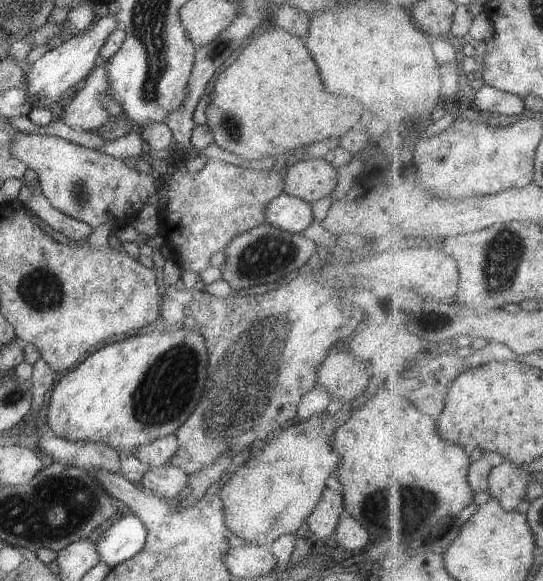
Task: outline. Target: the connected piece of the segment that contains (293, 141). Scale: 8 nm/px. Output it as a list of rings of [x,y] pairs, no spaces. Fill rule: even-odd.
[[[268,24],[254,33],[245,42],[245,45],[234,55],[234,61],[231,62],[224,71],[219,73],[214,82],[212,94],[209,96],[209,101],[205,109],[205,117],[207,119],[206,125],[212,132],[213,142],[220,147],[222,151],[233,153],[242,160],[250,159],[250,161],[252,161],[252,159],[261,158],[272,159],[278,154],[286,154],[288,152],[297,153],[304,145],[310,145],[312,142],[322,141],[322,139],[330,137],[339,138],[350,128],[361,126],[366,123],[366,113],[361,103],[354,101],[354,99],[348,99],[348,97],[336,97],[334,94],[328,95],[328,93],[324,93],[324,87],[322,87],[322,83],[320,83],[320,77],[318,77],[315,61],[312,59],[312,56],[305,46],[304,38],[289,34],[287,31],[276,28],[271,24]]]

